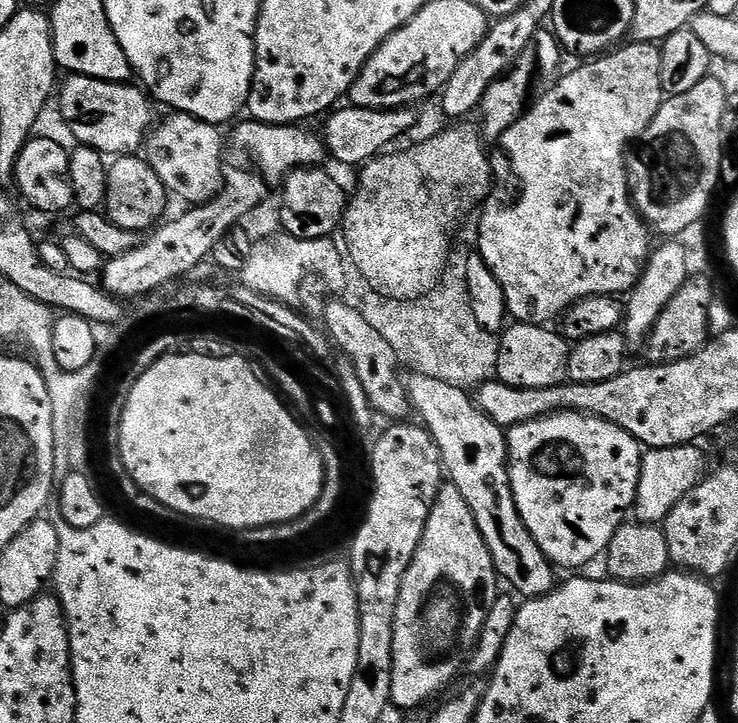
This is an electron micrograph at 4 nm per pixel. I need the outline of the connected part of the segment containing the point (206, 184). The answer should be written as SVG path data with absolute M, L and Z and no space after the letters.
M176 112L169 120L164 120L151 129L146 141L146 159L149 166L162 178L164 187L173 197L185 200L185 205L199 206L208 204L220 193L220 187L224 184L226 175L226 163L224 164L224 140L220 137L221 129L214 124L207 124L198 118L188 116L184 112Z

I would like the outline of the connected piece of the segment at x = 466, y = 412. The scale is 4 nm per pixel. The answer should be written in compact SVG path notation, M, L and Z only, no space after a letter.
M421 372L409 373L404 381L409 405L422 417L418 418L434 438L449 481L466 499L466 504L475 515L497 575L512 584L523 599L535 599L552 591L556 585L555 567L526 529L514 502L505 429L491 422L465 389Z

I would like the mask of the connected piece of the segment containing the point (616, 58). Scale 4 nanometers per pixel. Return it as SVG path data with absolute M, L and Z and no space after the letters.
M628 42L599 58L589 59L581 68L576 68L573 72L565 71L560 79L552 85L548 92L541 94L535 104L525 112L510 130L498 142L499 147L506 155L512 156L512 164L516 168L516 177L521 186L518 190L510 194L494 194L489 191L483 197L482 205L484 209L480 212L480 245L478 251L486 262L486 266L493 272L494 278L501 284L502 293L505 295L505 306L507 315L513 321L522 324L543 324L551 325L553 321L564 315L571 304L578 302L582 298L590 298L594 294L606 294L607 296L620 296L628 294L639 282L640 276L647 266L648 257L654 249L653 233L650 231L644 219L632 205L632 194L630 191L630 181L628 179L628 147L632 140L639 141L645 130L650 126L654 114L658 114L660 105L664 103L666 97L662 90L662 58L660 50L656 44L641 44L639 42Z

